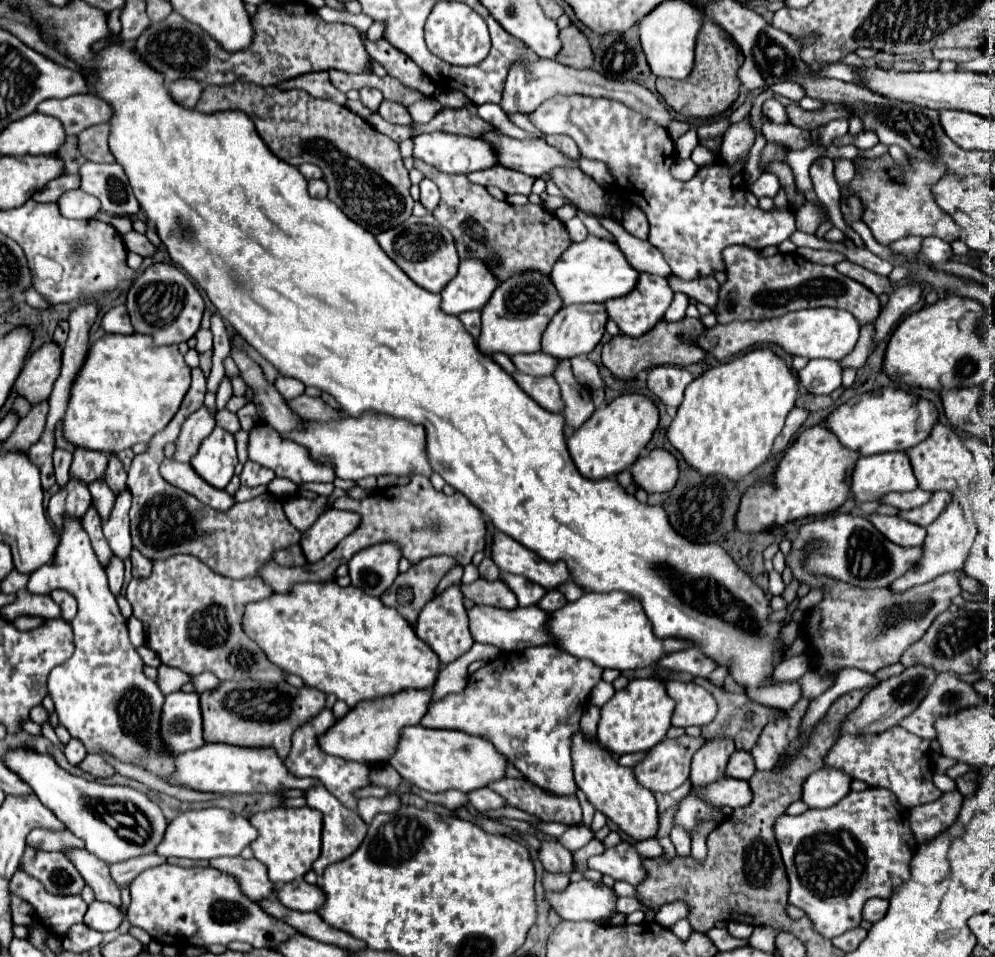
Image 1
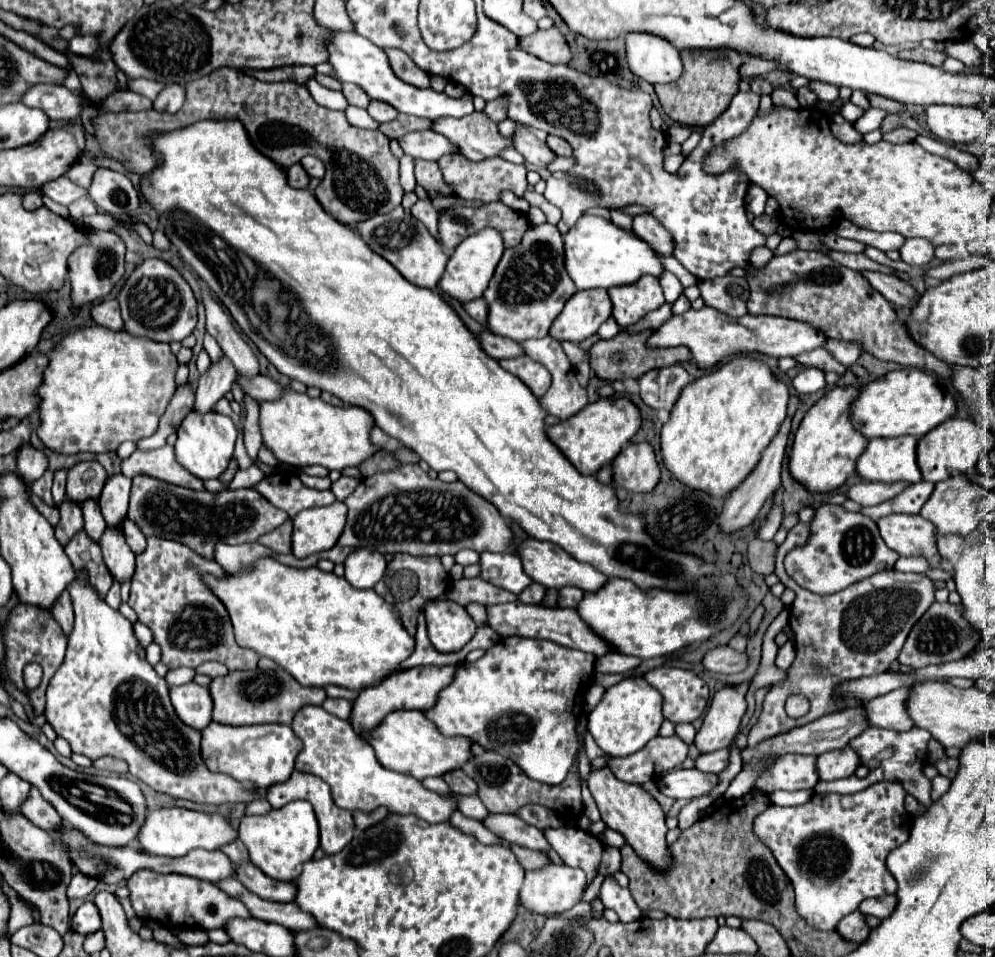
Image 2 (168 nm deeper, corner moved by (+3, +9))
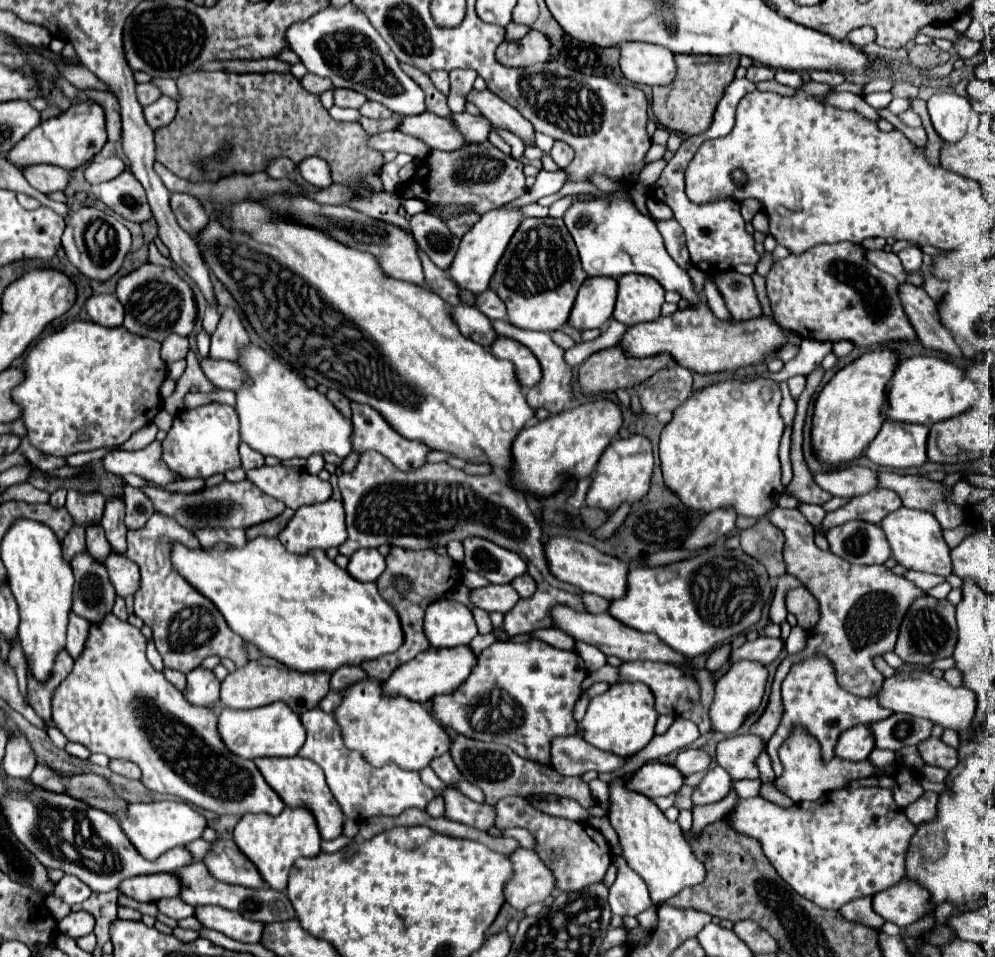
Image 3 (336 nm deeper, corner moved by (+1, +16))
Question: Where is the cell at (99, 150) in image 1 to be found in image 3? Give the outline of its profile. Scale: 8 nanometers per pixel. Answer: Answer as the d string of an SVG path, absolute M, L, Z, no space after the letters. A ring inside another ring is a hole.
M192 72L176 80L182 94L178 116L172 124L154 134L156 160L172 174L190 182L216 182L232 174L254 174L266 166L266 160L286 156L300 164L310 156L328 162L334 182L358 184L360 176L376 174L374 170L384 164L382 154L368 148L368 134L358 122L336 122L320 104L320 98L306 92L300 82L290 74L230 74L230 72Z

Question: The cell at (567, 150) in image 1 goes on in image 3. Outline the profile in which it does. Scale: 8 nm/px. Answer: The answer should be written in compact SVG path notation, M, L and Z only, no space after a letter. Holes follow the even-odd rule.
M554 142L554 148L552 148L550 156L552 156L552 160L558 164L558 168L564 170L564 168L572 162L574 150L572 150L566 142Z

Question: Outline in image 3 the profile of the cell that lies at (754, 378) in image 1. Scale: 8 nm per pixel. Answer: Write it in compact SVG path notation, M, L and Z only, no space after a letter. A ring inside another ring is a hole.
M726 380L696 392L690 400L676 408L672 422L664 426L660 436L660 462L666 488L674 490L682 504L704 514L718 508L732 508L738 516L762 518L782 494L778 446L784 422L778 412L780 400L780 388L770 380L752 380L746 384Z

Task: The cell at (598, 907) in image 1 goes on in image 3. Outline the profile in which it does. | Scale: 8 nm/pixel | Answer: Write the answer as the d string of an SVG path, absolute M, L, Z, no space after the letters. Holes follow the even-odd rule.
M516 848L508 856L514 872L504 884L504 900L516 910L524 910L532 902L542 902L554 892L552 872L534 854L534 850Z

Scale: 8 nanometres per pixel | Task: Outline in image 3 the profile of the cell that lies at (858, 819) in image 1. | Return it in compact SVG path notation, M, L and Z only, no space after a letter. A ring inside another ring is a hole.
M844 788L824 794L816 802L800 802L792 808L780 808L760 796L738 800L726 816L728 826L744 836L756 838L770 864L782 880L790 884L802 898L826 910L838 910L842 904L878 894L906 876L906 848L916 826L906 818L904 810L896 806L892 792L886 788Z

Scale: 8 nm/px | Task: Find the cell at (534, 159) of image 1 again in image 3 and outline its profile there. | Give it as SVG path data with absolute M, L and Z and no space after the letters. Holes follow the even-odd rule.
M422 112L418 116L402 116L396 130L408 136L416 136L432 150L458 150L466 142L460 132L454 128L450 118L440 118L430 112Z

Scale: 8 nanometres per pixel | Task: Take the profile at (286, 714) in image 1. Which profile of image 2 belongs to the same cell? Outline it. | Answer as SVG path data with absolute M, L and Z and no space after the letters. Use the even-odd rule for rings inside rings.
M284 669L276 671L230 671L224 677L212 679L208 685L212 695L214 711L212 721L224 725L262 725L262 723L280 723L290 725L294 713L304 707L308 701L324 701L326 691L322 687L304 687L292 679Z

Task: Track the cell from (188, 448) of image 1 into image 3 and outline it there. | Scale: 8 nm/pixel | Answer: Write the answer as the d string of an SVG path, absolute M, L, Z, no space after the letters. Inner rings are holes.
M226 308L218 328L212 334L212 346L210 346L210 358L216 360L232 360L236 362L238 358L238 348L246 346L248 340L248 332L242 324L240 314L234 308Z

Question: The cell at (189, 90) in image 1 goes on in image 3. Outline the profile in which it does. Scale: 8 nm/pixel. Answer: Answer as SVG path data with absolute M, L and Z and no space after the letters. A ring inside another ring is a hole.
M162 96L160 100L156 100L154 104L144 108L144 118L146 118L146 122L150 124L152 130L158 130L158 128L172 122L172 118L176 116L176 106L178 104L172 98Z

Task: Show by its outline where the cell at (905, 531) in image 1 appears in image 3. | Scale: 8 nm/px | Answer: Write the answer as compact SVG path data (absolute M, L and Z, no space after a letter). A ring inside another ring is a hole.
M898 508L896 512L890 512L882 522L880 522L894 560L908 568L908 570L920 570L928 574L938 574L938 576L948 576L952 572L952 560L950 560L950 548L946 546L942 538L942 528L934 514L924 512L924 510L910 510L910 508Z

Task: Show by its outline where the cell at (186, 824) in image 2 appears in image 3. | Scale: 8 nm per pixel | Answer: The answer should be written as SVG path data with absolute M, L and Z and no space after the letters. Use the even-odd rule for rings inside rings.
M136 802L128 804L126 812L118 812L118 820L122 830L126 832L126 838L130 844L134 844L136 852L144 856L146 860L156 860L160 854L164 854L170 848L186 846L188 842L202 836L206 828L204 816L200 816L196 810L192 810L184 802Z

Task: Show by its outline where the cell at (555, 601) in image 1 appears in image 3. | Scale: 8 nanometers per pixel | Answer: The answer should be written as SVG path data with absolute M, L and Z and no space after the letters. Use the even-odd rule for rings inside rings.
M522 574L522 576L518 576L518 580L512 580L510 584L520 594L520 598L528 598L536 590L536 584L534 584L534 580L532 580L530 574Z

